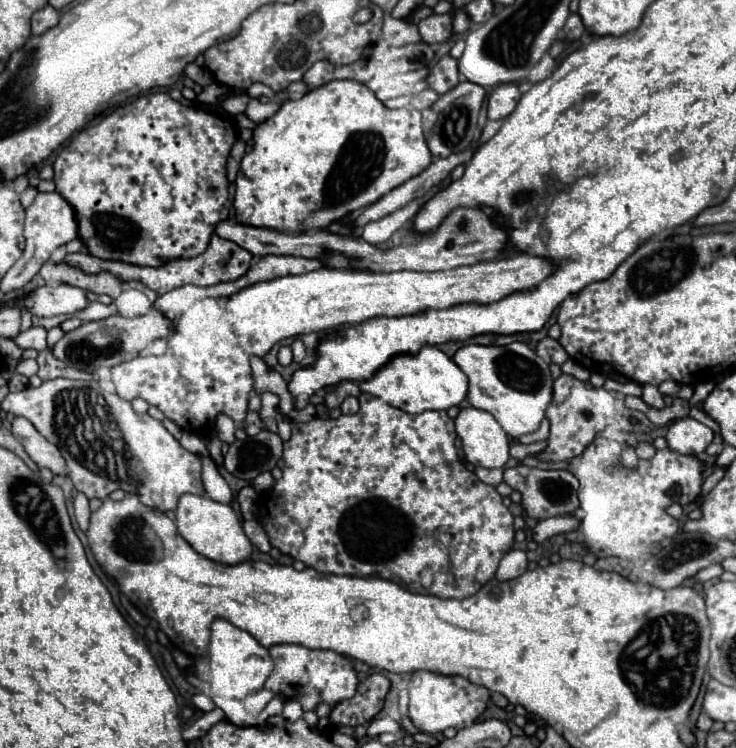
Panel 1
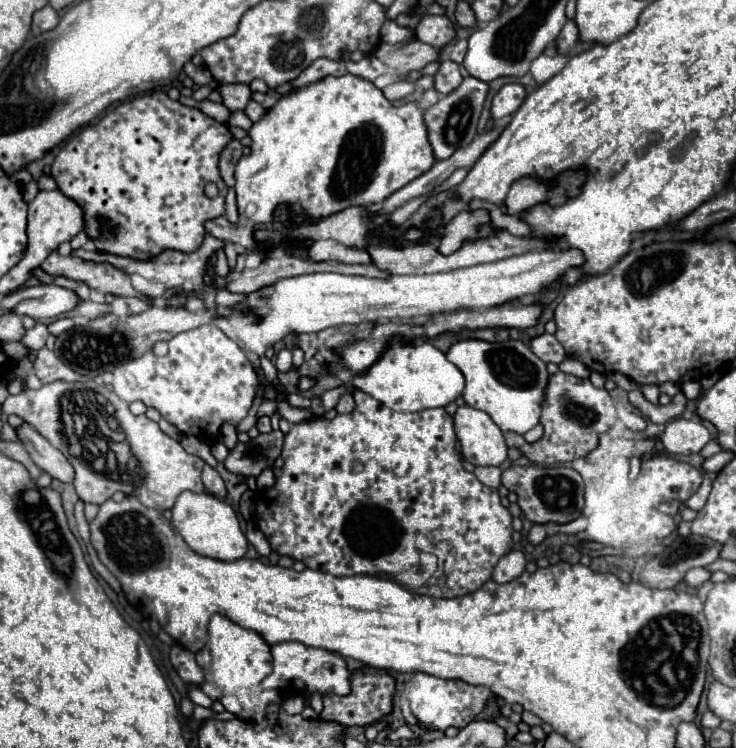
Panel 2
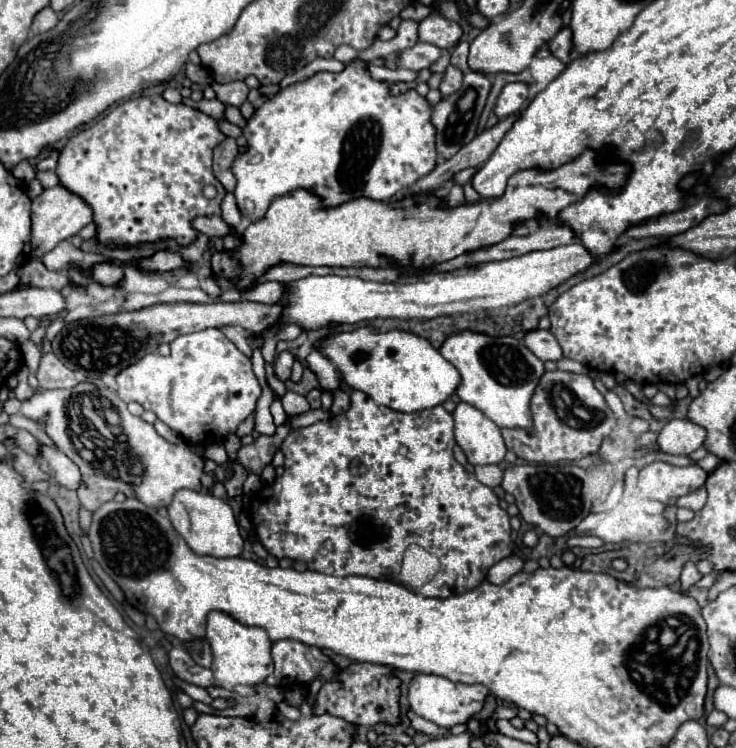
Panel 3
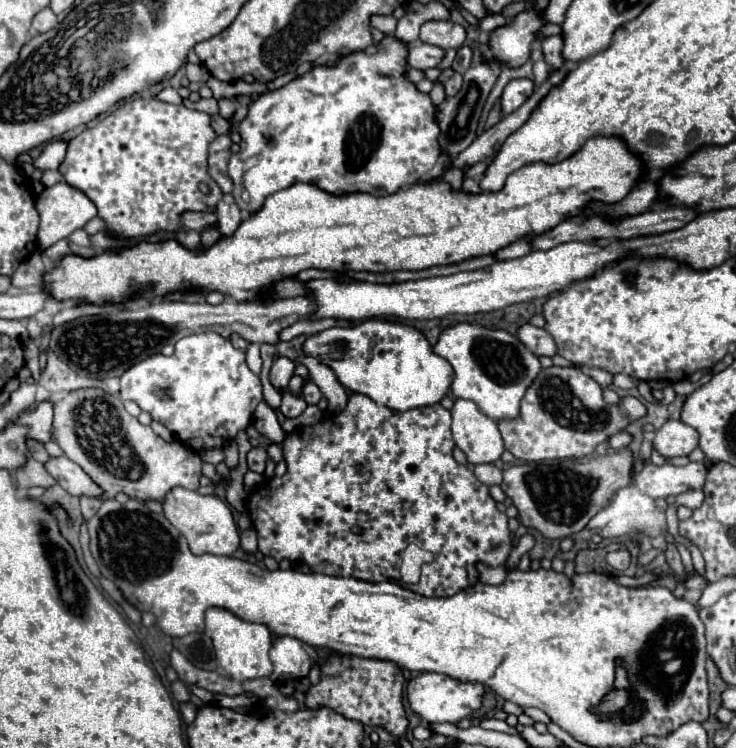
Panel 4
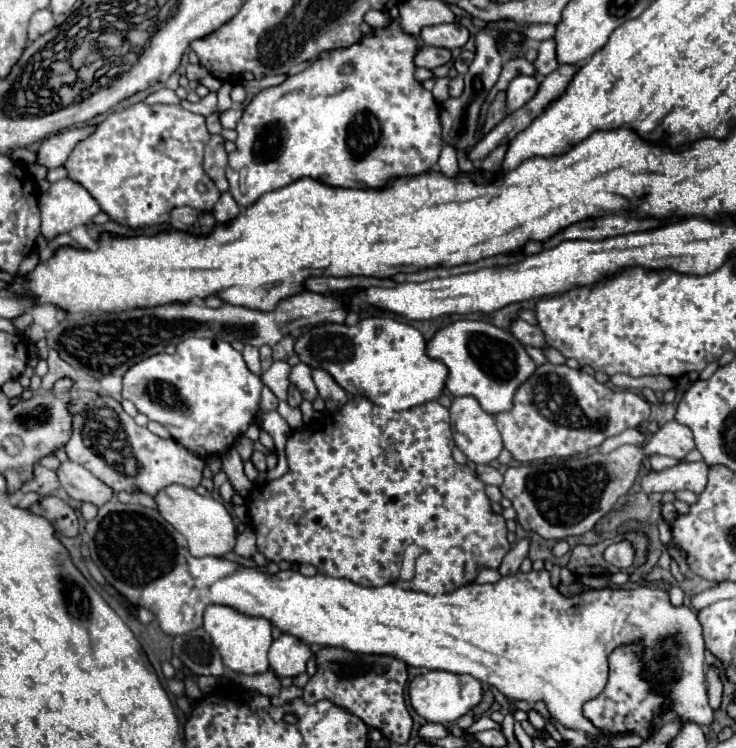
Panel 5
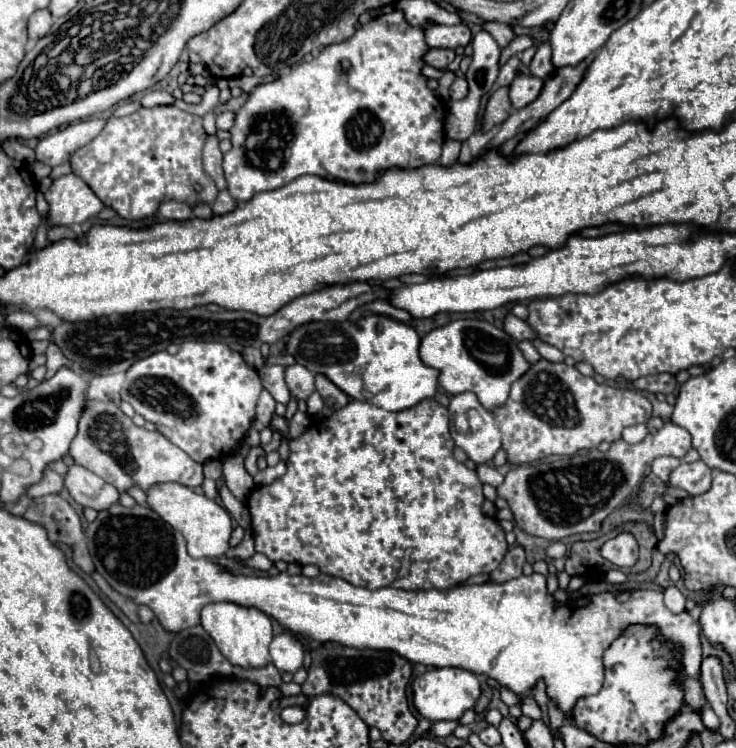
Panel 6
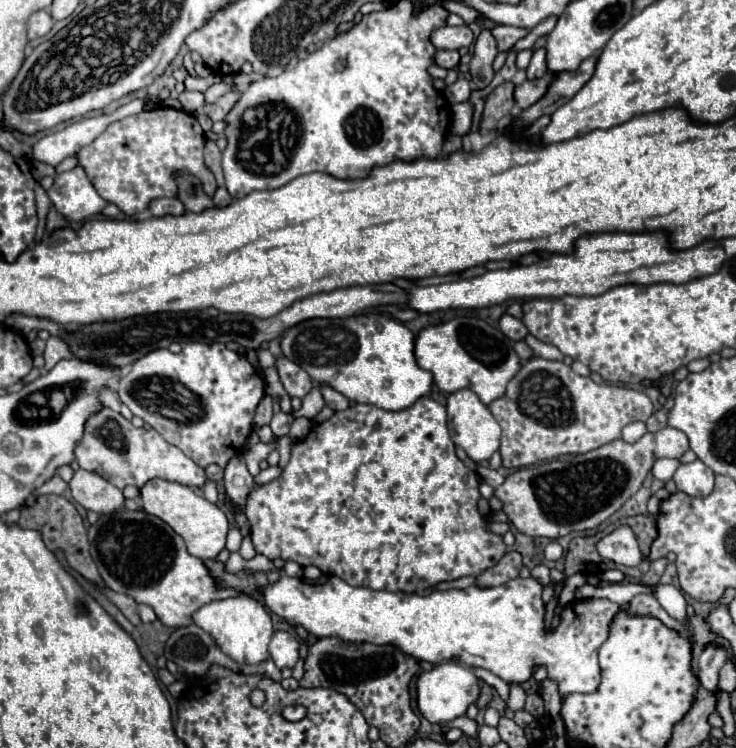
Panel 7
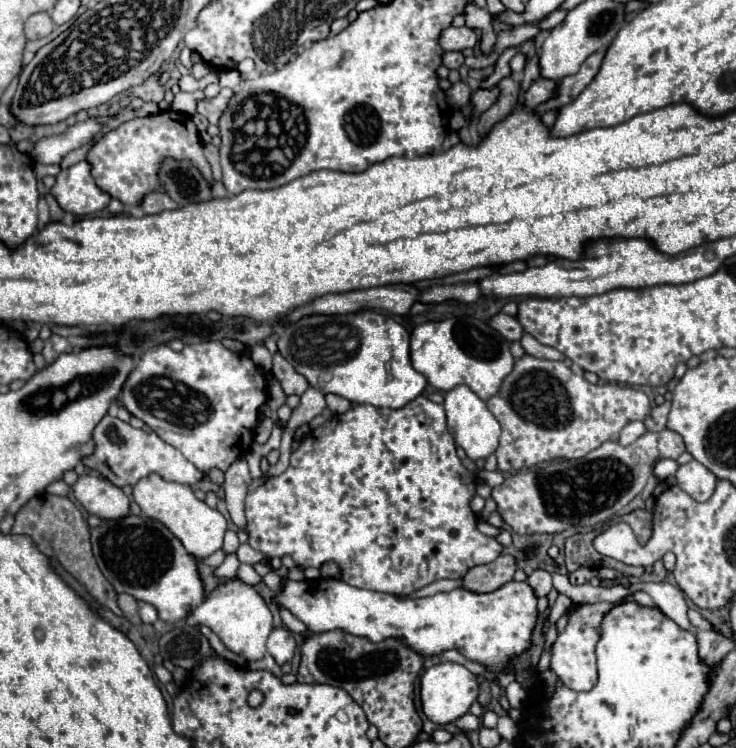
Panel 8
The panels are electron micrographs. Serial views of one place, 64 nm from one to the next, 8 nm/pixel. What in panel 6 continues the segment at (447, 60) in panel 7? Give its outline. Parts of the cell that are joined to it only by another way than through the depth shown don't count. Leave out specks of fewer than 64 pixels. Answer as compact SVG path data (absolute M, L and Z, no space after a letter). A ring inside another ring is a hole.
M430 48L424 56L422 56L424 64L434 66L434 68L446 68L452 60L454 60L454 52L452 50L440 50L440 48Z

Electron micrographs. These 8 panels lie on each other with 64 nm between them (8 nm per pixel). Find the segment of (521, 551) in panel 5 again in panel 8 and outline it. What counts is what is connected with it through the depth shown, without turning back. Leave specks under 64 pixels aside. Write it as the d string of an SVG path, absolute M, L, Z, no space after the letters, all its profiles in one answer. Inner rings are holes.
M502 554L488 566L476 566L468 570L468 574L464 576L464 588L476 590L476 592L492 592L502 584L510 582L514 578L516 568L518 568L516 558Z

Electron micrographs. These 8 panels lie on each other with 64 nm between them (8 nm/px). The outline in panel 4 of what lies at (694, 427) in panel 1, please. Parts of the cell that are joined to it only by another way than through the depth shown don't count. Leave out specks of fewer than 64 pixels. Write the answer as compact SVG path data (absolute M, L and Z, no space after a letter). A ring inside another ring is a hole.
M668 420L654 438L654 448L662 456L688 456L698 446L698 430L682 420Z

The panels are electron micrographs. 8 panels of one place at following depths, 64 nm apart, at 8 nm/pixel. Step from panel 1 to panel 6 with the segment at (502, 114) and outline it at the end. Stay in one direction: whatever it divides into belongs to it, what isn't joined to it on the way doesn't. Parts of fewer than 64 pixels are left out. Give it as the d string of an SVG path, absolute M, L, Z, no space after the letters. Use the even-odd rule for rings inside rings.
M516 76L510 84L510 102L514 108L524 108L528 102L536 100L536 94L540 94L544 86L544 80L536 76Z

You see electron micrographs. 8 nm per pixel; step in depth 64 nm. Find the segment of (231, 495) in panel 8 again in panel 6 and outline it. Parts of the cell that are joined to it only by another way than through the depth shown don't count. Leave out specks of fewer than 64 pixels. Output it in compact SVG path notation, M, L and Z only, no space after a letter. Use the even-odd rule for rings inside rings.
M230 452L224 458L224 478L226 478L226 486L232 490L232 494L240 500L246 502L246 498L250 496L250 492L254 490L254 480L252 476L246 472L244 468L244 458L240 452Z

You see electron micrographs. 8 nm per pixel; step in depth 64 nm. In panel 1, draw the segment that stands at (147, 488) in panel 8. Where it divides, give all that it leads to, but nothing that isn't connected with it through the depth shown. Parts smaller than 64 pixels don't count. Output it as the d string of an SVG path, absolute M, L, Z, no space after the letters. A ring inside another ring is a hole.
M184 494L184 498L180 498L178 508L176 508L176 526L178 526L178 532L182 534L182 538L198 554L202 554L214 562L220 562L220 564L230 564L230 566L240 564L240 562L248 560L254 550L252 542L246 538L246 534L242 530L238 514L232 510L232 506L214 502L210 498Z

